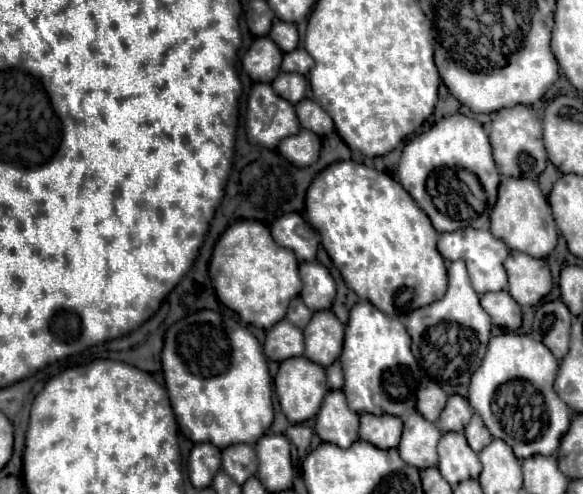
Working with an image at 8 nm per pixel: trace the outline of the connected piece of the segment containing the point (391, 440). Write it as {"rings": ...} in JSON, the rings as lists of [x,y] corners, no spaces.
{"rings":[[[360,414],[360,438],[378,448],[396,448],[402,434],[402,420],[392,414]]]}

